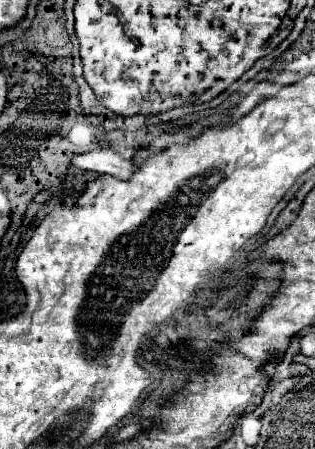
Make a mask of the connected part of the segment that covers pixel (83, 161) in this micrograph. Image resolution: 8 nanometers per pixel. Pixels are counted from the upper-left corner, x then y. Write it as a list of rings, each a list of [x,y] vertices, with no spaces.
[[[93,150],[87,154],[79,154],[73,158],[73,164],[79,170],[111,174],[111,176],[123,178],[123,180],[129,180],[129,176],[133,176],[133,168],[135,168],[135,162],[131,158],[125,158],[113,150]]]

